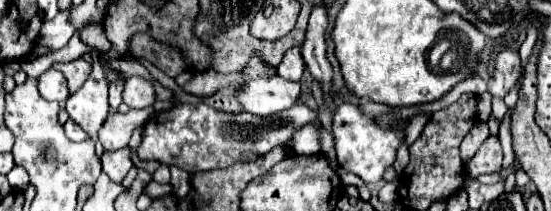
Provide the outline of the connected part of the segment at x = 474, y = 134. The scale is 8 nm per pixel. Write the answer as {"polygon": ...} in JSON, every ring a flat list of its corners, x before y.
{"polygon":[[480,122,468,132,468,136,462,140,462,146,460,146,460,152,462,152,462,158,464,162,468,162,476,152,478,148,482,146,482,142,488,138,488,126,486,122]]}

